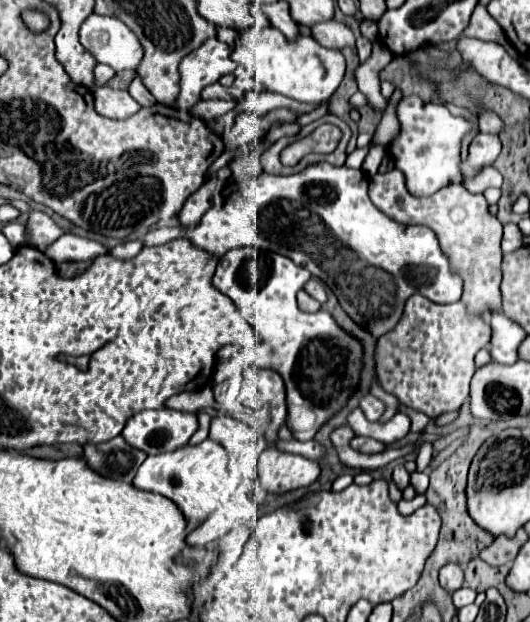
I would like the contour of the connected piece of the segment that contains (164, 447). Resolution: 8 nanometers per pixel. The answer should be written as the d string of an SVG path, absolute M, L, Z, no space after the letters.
M177 409L141 411L133 415L123 429L123 438L131 447L157 455L185 445L197 431L197 415Z

